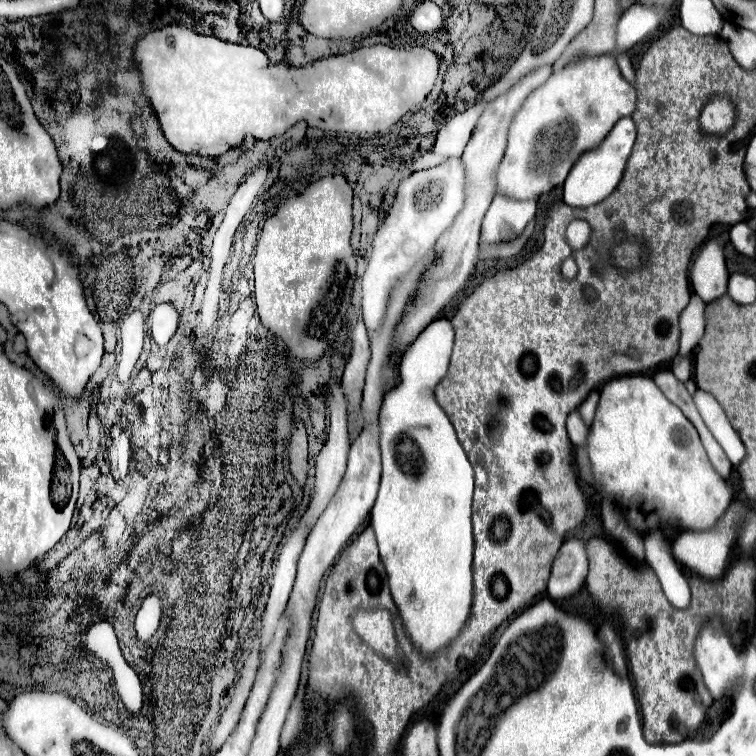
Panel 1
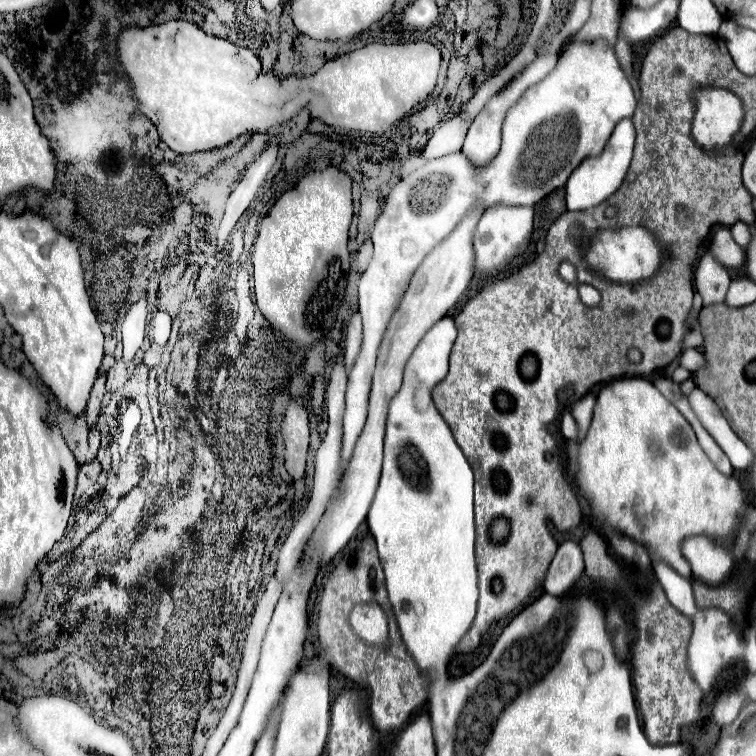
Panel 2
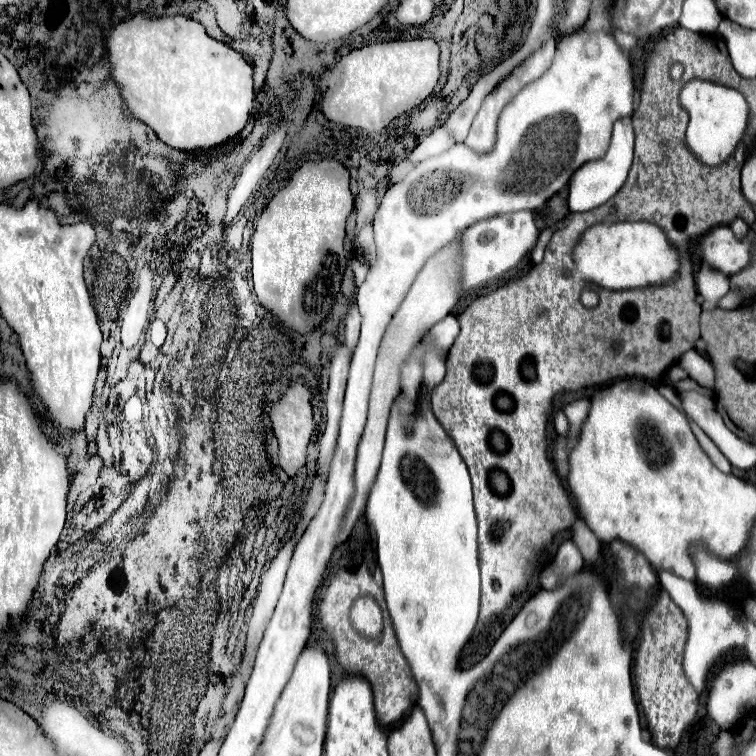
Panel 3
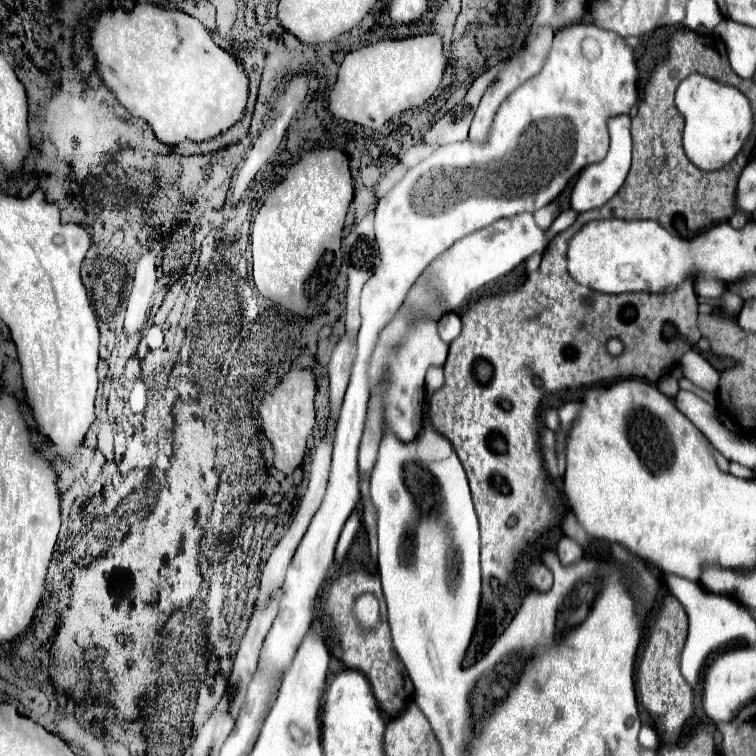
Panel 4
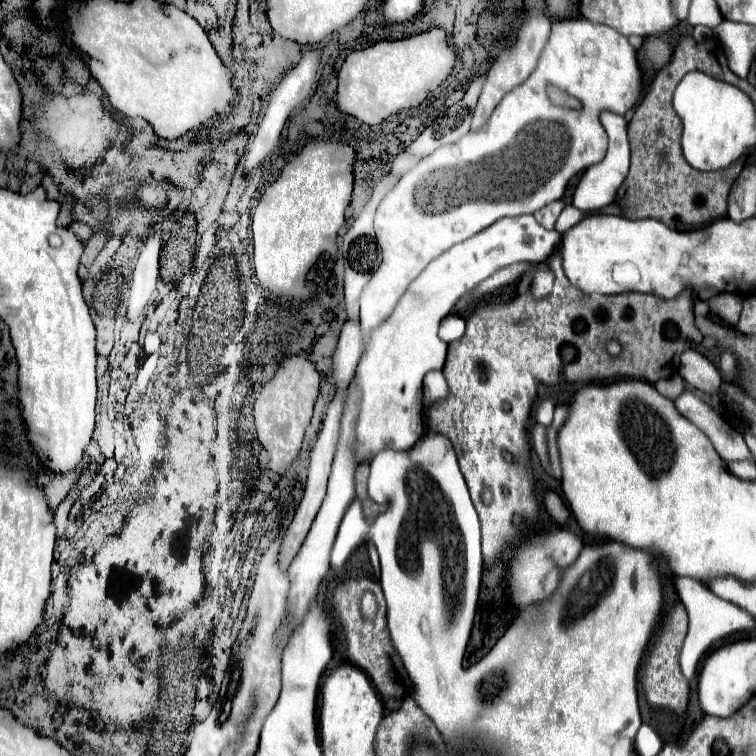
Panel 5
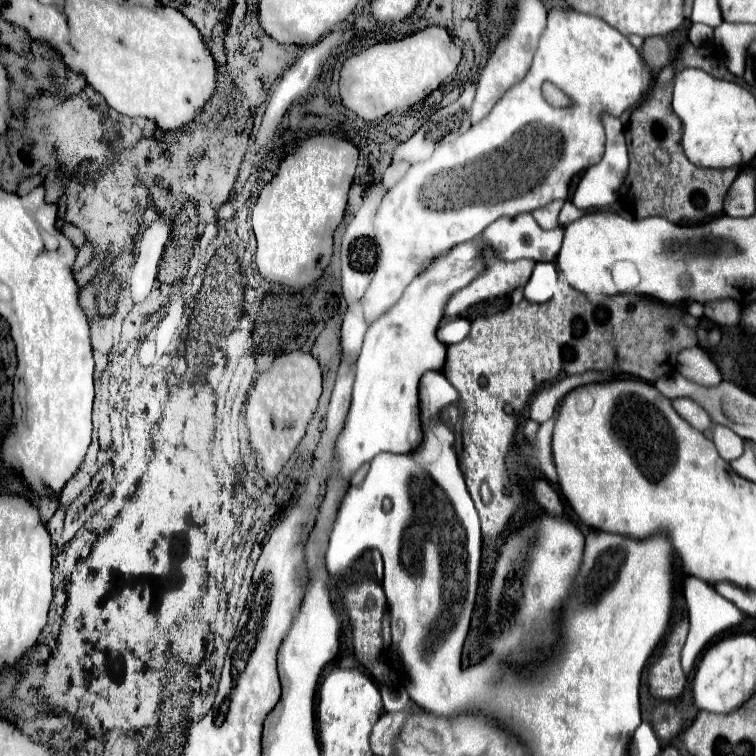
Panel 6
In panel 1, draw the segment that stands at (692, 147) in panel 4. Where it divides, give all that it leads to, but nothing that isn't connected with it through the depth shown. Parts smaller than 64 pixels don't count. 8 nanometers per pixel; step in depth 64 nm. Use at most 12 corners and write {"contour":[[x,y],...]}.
{"contour":[[714,96],[700,114],[706,134],[724,134],[734,122],[734,104]]}

